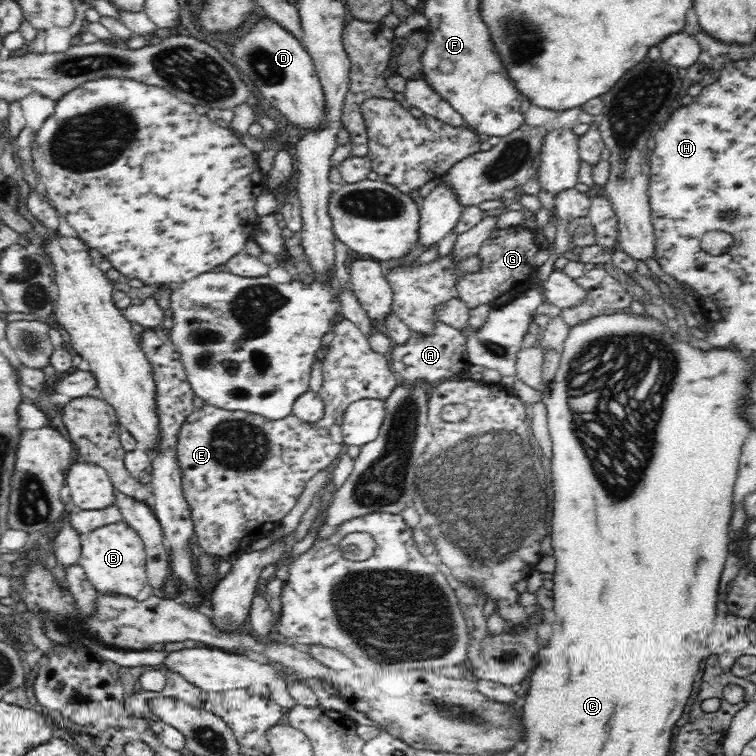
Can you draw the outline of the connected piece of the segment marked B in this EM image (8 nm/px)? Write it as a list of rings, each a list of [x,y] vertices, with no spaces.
[[[124,520],[82,533],[79,563],[97,591],[110,591],[136,598],[140,590],[149,584],[143,540]]]

